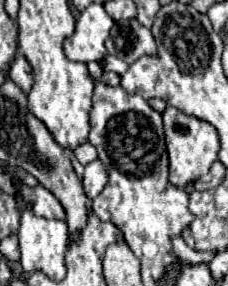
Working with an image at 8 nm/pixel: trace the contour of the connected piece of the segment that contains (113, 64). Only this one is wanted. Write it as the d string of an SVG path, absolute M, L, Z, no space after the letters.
M105 56L103 62L101 62L101 66L103 66L105 72L115 72L119 76L123 76L123 72L127 72L127 68L129 68L129 64L123 62L123 60L119 60L117 56Z

